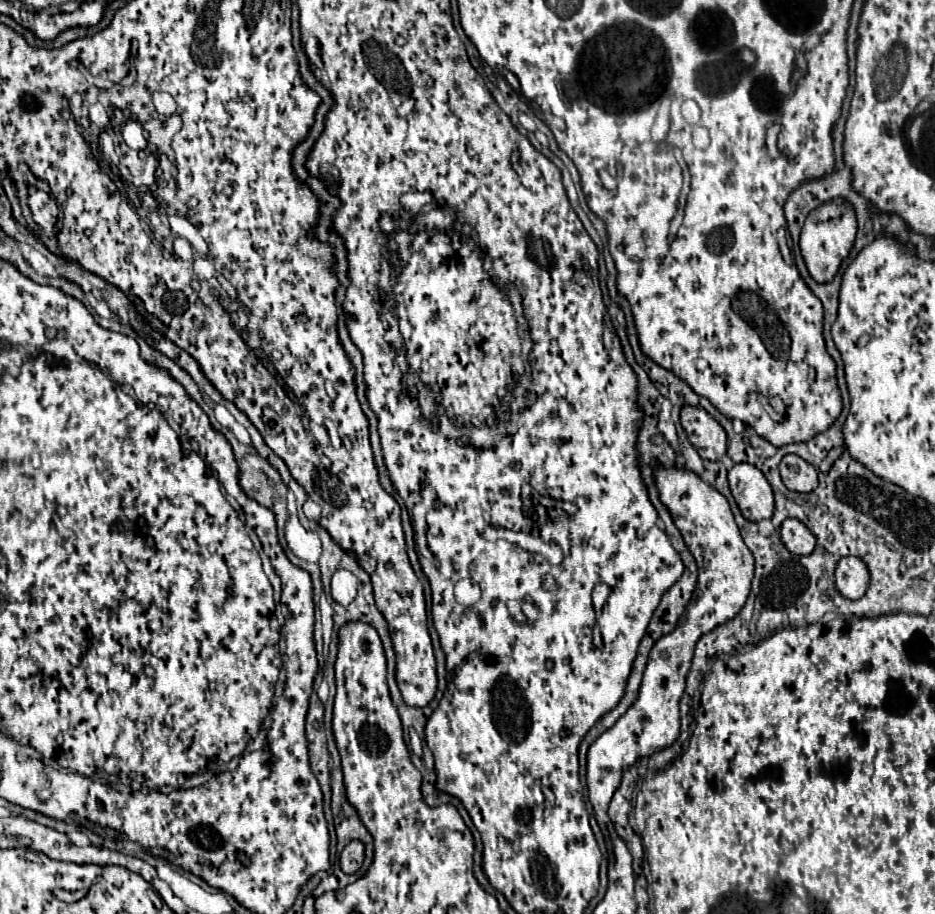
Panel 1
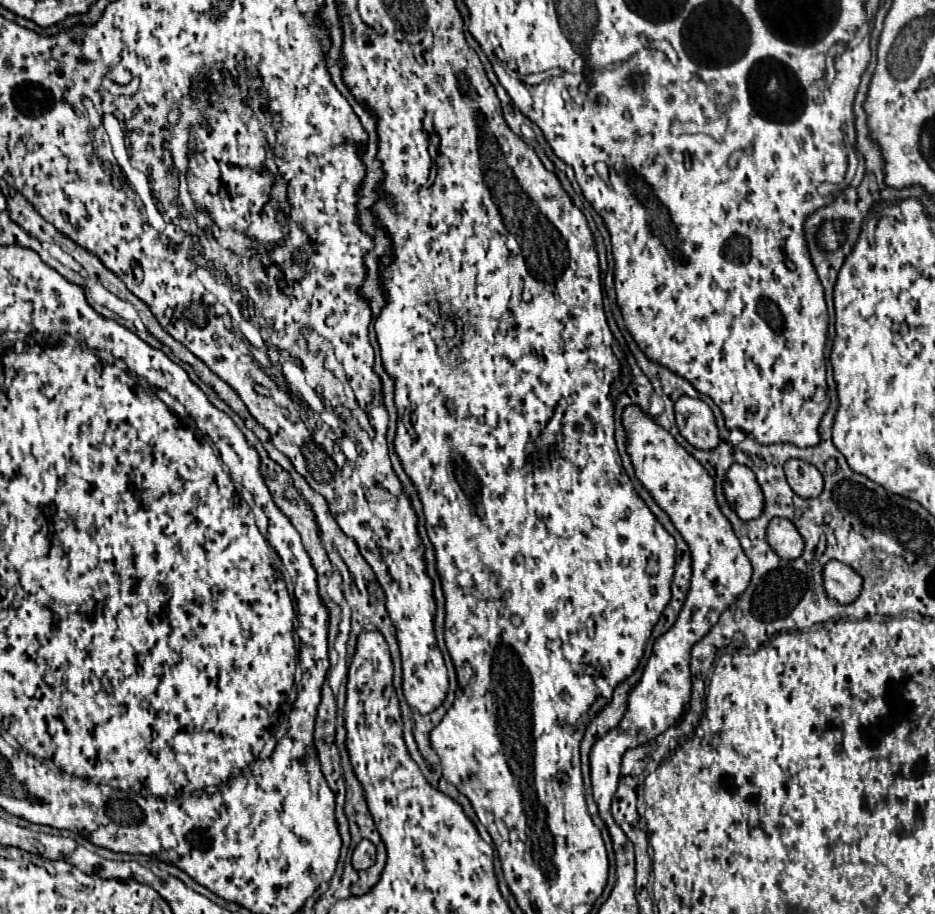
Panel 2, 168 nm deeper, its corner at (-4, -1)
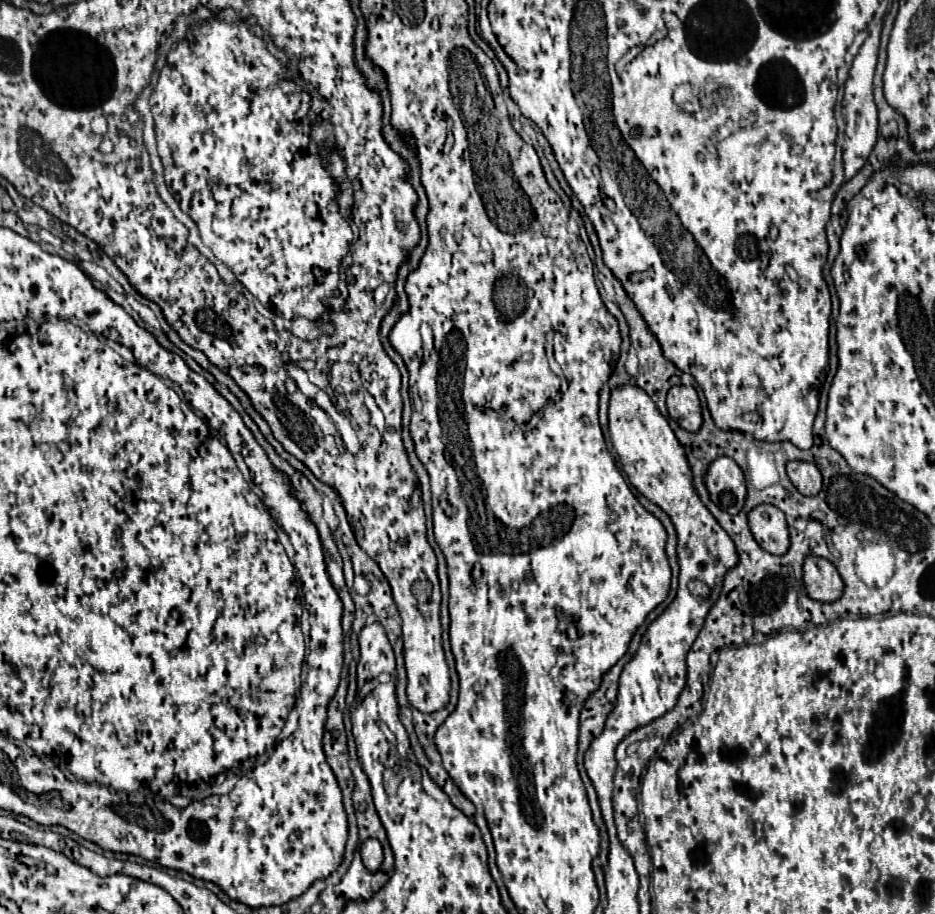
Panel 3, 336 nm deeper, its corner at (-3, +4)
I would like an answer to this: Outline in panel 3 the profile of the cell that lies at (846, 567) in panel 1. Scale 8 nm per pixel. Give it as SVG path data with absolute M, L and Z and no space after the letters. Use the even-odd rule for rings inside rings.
M806 557L804 559L804 585L812 599L830 603L842 597L844 581L838 569L826 557Z

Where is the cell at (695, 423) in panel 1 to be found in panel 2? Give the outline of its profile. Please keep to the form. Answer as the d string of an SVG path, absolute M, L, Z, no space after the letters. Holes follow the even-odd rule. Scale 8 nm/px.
M681 396L675 402L675 422L681 436L695 448L711 450L719 444L719 432L711 408L691 396Z

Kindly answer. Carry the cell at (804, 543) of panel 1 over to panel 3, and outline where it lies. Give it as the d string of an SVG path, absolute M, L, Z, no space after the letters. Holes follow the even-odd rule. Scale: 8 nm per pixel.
M758 505L748 515L750 531L758 545L772 555L784 555L790 549L786 517L774 505Z

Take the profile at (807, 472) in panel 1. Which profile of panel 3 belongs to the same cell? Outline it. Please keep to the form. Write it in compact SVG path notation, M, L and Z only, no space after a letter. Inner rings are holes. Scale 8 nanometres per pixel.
M790 461L786 465L788 477L802 495L818 495L822 487L820 469L808 461Z

